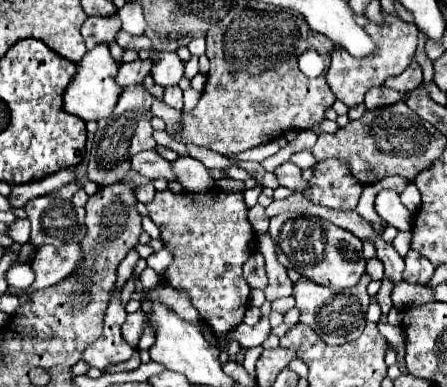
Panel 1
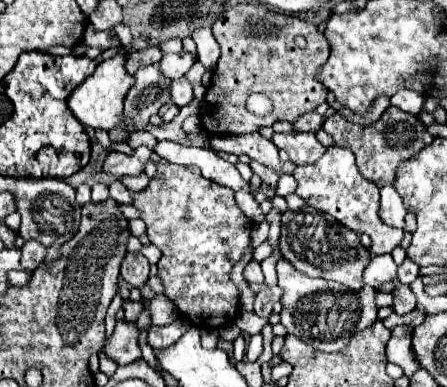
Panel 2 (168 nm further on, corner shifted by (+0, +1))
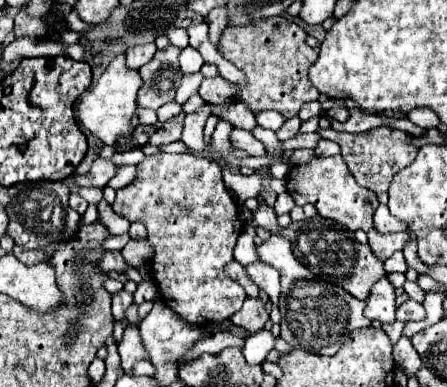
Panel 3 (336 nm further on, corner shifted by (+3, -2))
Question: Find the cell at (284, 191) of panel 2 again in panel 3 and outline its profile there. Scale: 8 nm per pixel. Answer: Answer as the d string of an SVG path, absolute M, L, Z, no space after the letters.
M286 191L286 193L282 193L282 195L278 195L278 201L276 201L276 205L274 205L276 215L288 213L292 207L294 207L294 201L292 201L292 197L288 195L288 191Z

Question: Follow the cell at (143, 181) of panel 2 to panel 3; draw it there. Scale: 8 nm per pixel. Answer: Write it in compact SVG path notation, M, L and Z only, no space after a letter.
M124 165L124 167L120 167L118 169L118 173L110 179L110 187L112 189L122 189L122 187L126 187L128 183L132 183L136 179L136 167L134 165Z

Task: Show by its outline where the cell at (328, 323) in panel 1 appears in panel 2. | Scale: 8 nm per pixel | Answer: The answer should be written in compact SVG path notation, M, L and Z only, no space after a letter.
M283 256L277 260L277 278L279 288L283 290L281 324L287 328L287 334L295 334L315 350L339 352L343 350L345 344L349 344L349 340L357 332L361 332L363 328L371 326L377 320L375 290L371 286L363 286L363 290L351 292L339 282L311 278L303 272L297 272L291 266L291 262L285 260Z

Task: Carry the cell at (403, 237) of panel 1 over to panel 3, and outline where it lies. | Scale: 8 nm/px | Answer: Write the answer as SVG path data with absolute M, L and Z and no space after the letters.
M396 251L396 253L394 253L390 259L386 259L386 261L384 261L384 269L386 269L386 273L392 273L392 271L406 273L408 265L406 265L406 261L404 261L402 251Z

